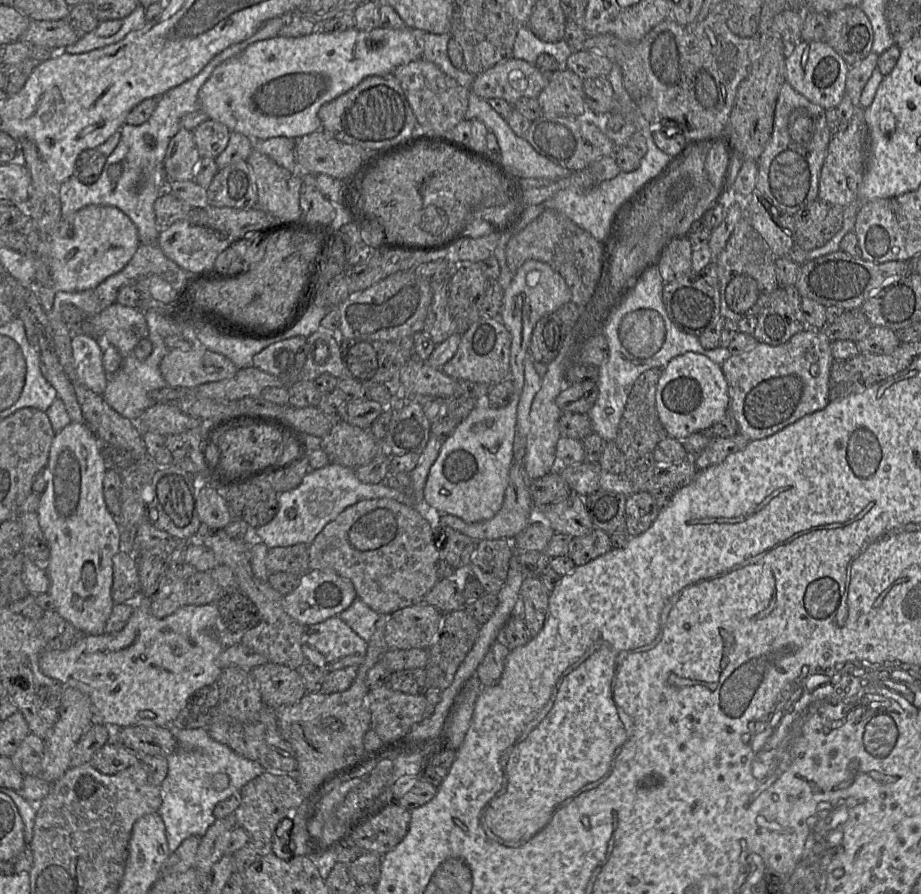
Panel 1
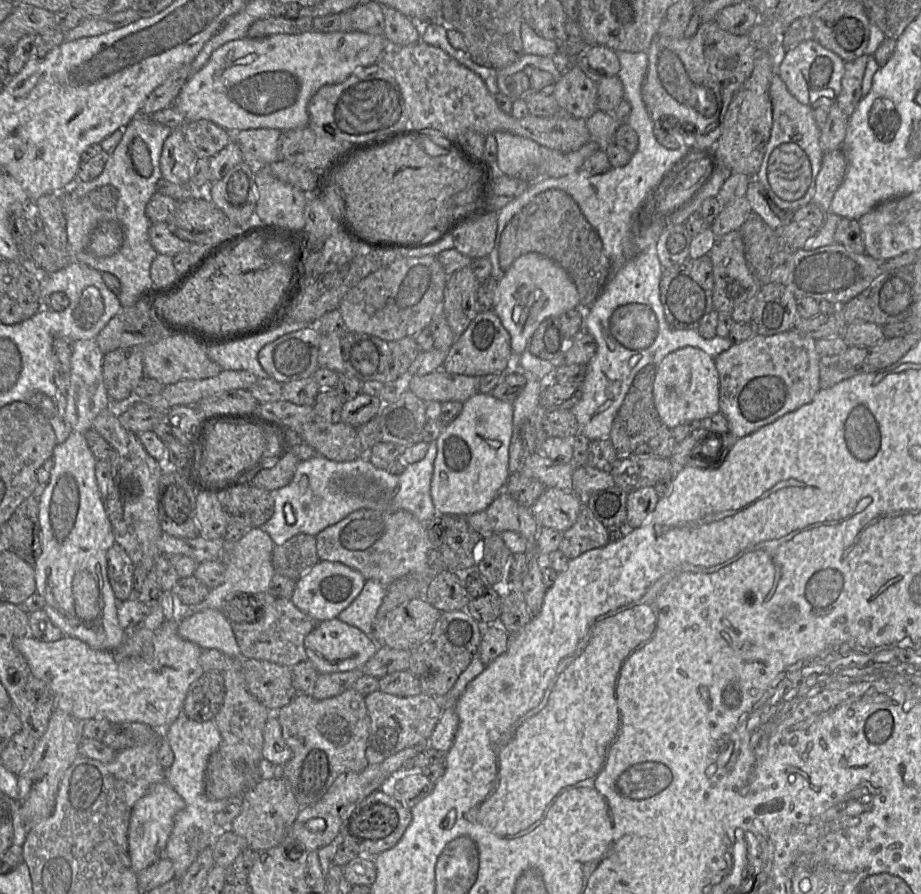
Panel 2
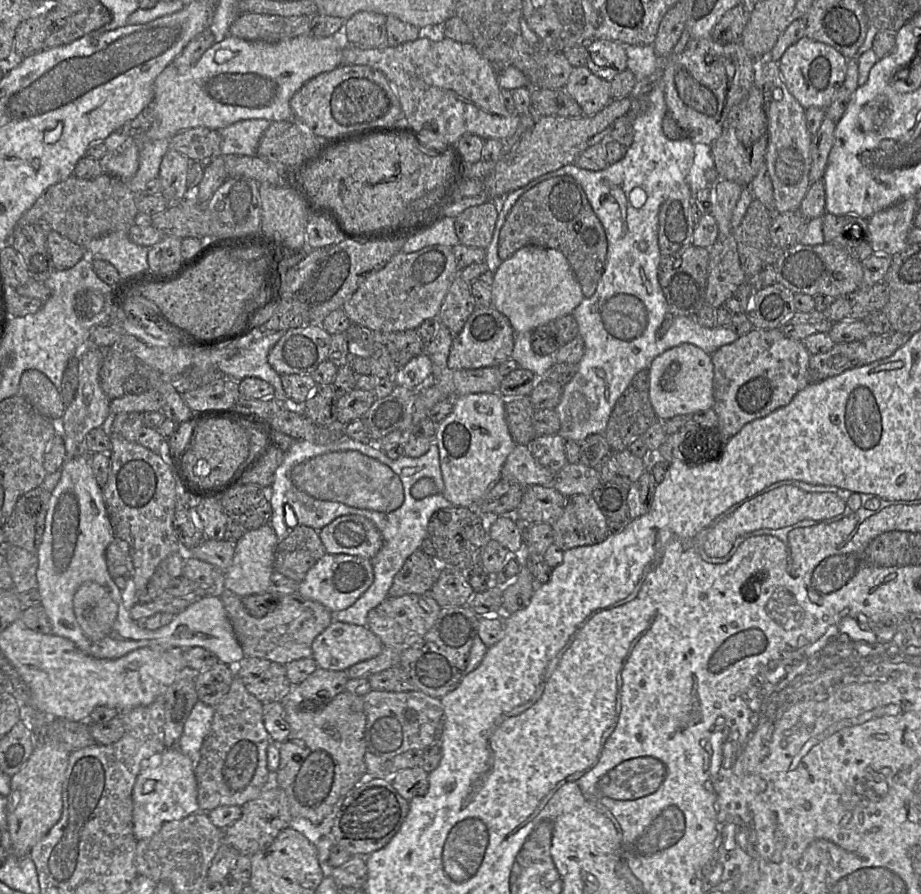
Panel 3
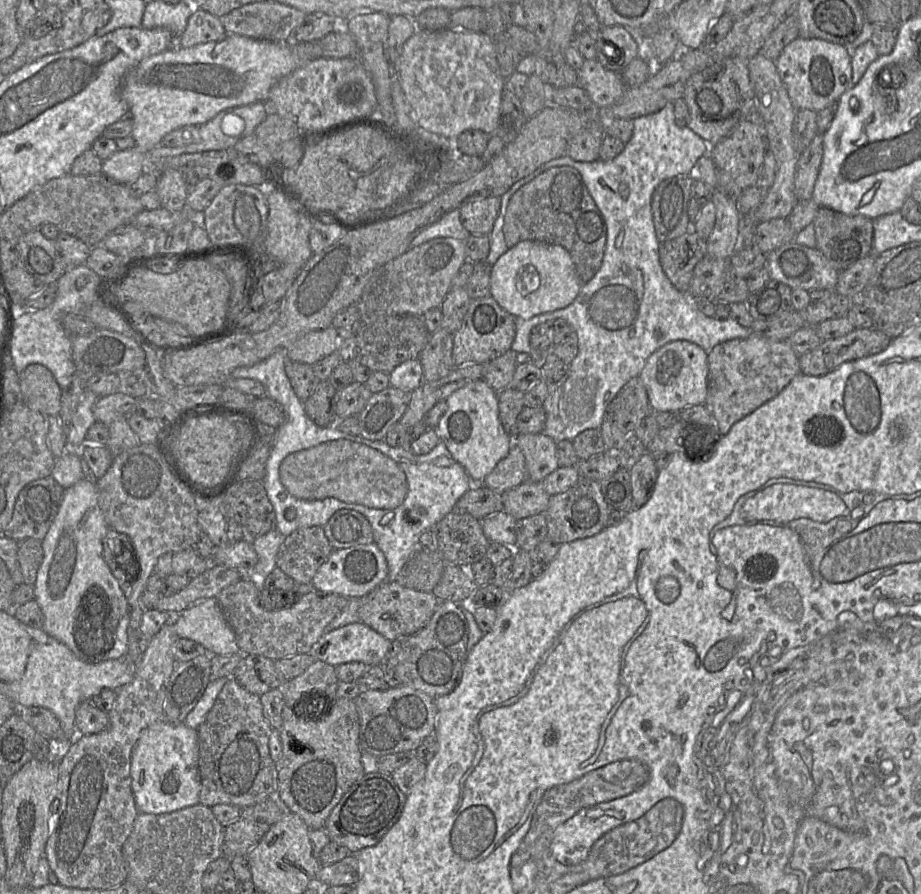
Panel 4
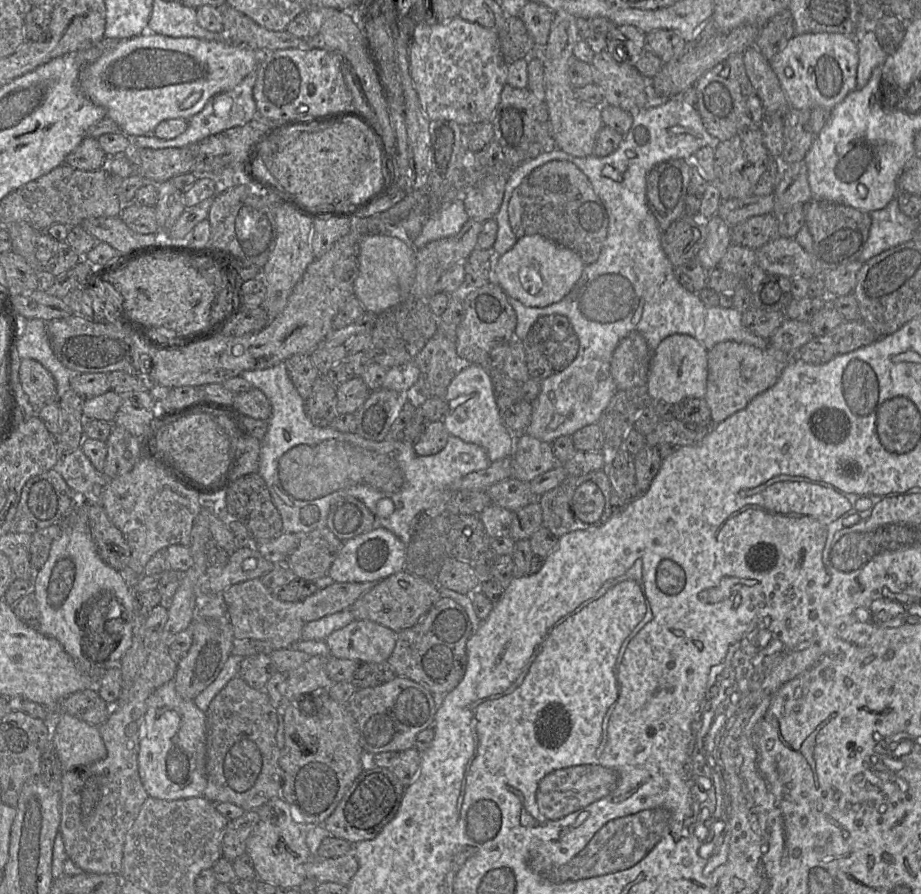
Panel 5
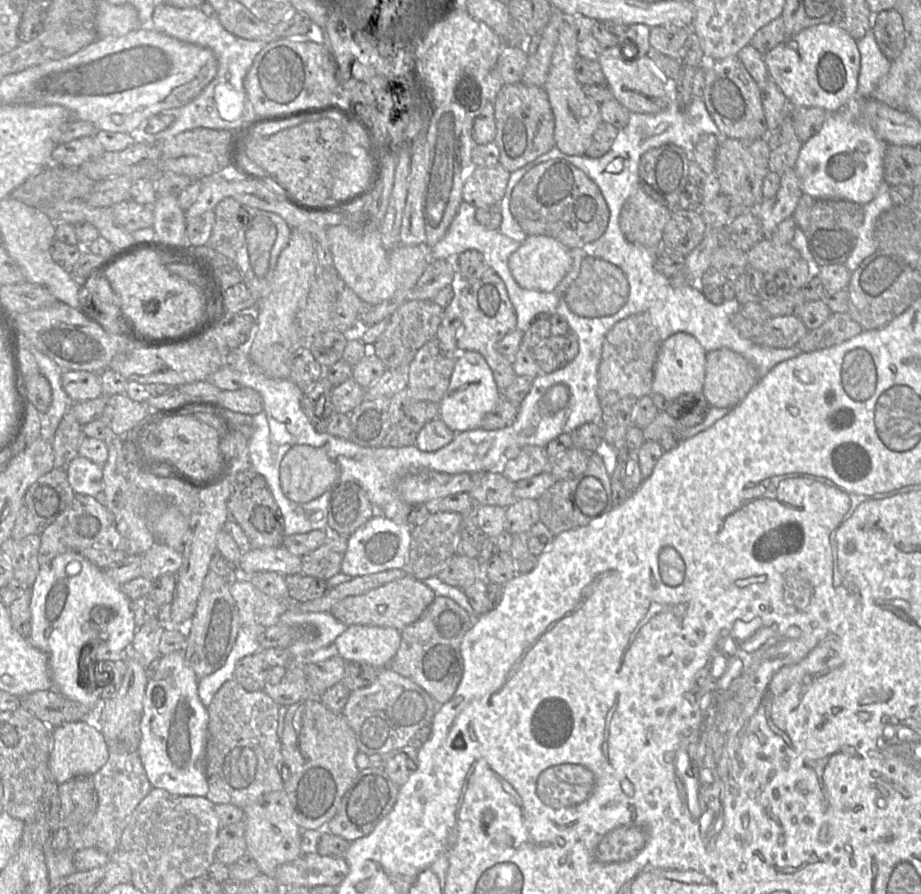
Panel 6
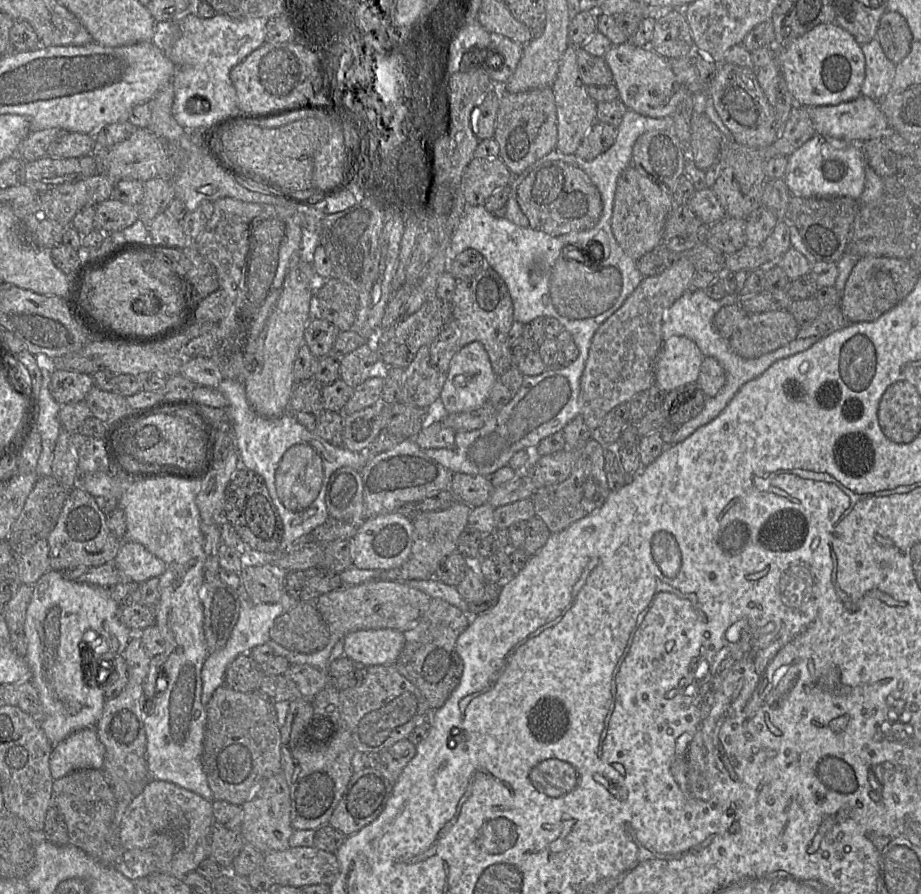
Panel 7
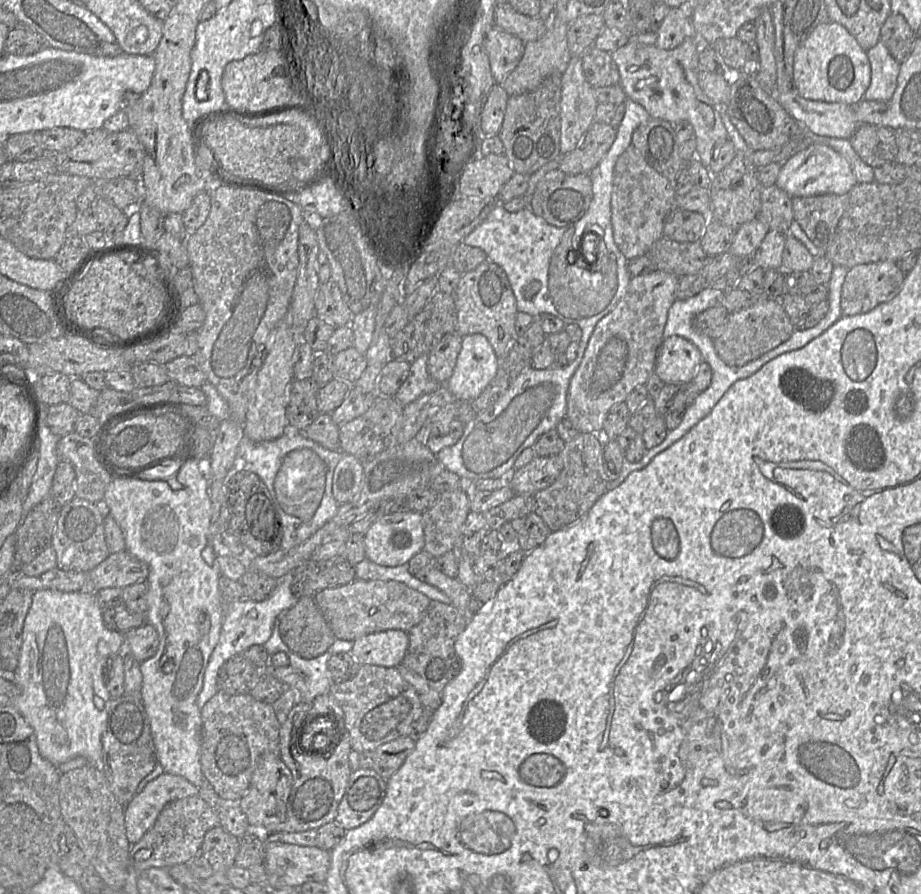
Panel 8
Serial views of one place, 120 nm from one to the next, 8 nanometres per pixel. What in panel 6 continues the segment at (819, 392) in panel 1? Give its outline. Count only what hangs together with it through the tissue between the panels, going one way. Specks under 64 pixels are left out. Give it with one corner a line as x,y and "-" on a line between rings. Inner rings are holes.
728,348
707,352
702,393
709,407
733,408
760,378
756,368
742,355

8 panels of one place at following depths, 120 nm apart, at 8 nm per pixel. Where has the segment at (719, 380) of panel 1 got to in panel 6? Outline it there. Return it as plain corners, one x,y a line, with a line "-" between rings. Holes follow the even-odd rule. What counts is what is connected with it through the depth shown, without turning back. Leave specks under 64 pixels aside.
678,332
663,340
654,366
652,392
670,400
685,393
702,392
706,354
707,352
697,339
685,332

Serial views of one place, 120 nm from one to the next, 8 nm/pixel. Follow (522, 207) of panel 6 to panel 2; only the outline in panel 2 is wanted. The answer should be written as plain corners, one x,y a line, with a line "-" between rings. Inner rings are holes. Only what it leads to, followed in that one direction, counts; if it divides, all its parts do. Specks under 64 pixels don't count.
549,189
536,195
505,227
499,246
499,262
504,273
516,259
530,252
545,255
568,273
579,294
579,308
589,308
608,279
609,260
598,233
573,198
562,190

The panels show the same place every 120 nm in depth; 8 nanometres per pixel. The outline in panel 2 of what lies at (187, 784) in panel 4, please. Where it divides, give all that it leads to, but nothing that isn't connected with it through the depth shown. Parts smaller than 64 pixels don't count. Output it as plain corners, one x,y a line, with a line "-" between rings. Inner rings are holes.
166,782
153,785
133,806
128,827
128,852
133,871
139,874
165,857
165,848
171,835
175,815
185,808
183,798

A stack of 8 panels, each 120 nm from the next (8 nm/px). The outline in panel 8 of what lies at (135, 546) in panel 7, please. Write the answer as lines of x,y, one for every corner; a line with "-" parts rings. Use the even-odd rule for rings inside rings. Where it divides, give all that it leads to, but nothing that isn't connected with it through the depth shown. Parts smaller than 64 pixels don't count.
124,550
110,554
89,571
87,580
79,592
95,594
106,588
125,588
145,581
148,574
148,565

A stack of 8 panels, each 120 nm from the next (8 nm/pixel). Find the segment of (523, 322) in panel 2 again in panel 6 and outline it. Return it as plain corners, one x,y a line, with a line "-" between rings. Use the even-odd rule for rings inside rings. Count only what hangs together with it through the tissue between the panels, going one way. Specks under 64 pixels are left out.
544,235
527,236
508,259
508,267
516,283
524,289
538,292
553,291
571,266
570,249
556,239

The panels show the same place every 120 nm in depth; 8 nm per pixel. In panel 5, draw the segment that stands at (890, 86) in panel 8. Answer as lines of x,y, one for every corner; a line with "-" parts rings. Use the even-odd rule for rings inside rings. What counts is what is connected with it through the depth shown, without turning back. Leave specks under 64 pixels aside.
870,24
865,31
861,32
861,39
857,42
857,48
859,60
856,89
860,90
868,83
873,69
884,63
887,53
878,43

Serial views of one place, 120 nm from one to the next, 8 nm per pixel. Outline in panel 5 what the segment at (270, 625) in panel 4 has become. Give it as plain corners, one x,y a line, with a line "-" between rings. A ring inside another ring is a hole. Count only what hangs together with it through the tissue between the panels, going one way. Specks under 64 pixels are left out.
252,579
230,586
222,592
222,597
227,605
235,640
261,640
270,643
272,649
277,650
291,648
301,640
302,628
306,623
342,610
349,610
352,604
375,583
334,582
318,589
302,601
286,602
277,597
276,591
265,587
260,579

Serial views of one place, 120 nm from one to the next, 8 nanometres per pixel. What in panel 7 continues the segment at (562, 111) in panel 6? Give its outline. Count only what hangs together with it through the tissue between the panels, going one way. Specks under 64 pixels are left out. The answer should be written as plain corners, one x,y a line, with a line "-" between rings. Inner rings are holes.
569,43
560,62
556,78
551,86
557,110
556,150
574,154
591,126
597,121
597,103
588,95
587,87
580,79
577,65
578,48

